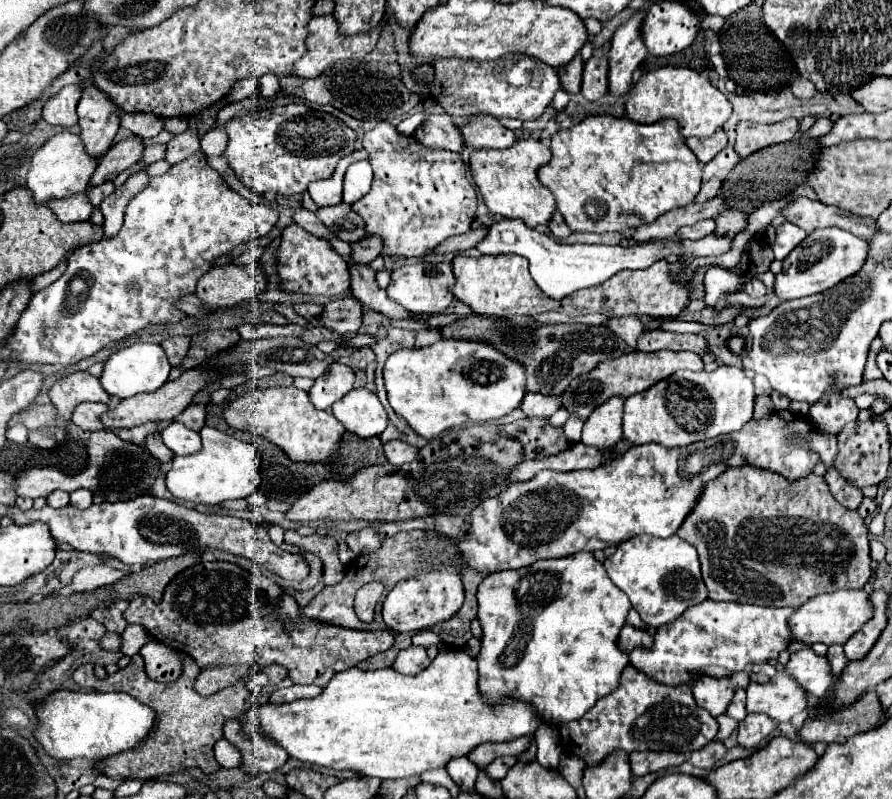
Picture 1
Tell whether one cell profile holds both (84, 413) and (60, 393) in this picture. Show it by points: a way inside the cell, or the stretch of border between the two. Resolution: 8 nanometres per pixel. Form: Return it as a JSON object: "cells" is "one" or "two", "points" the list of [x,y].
{"cells":"two","points":[[71,419],[73,417],[73,412],[75,411],[75,408],[79,404],[82,404],[83,402],[108,404]]}

